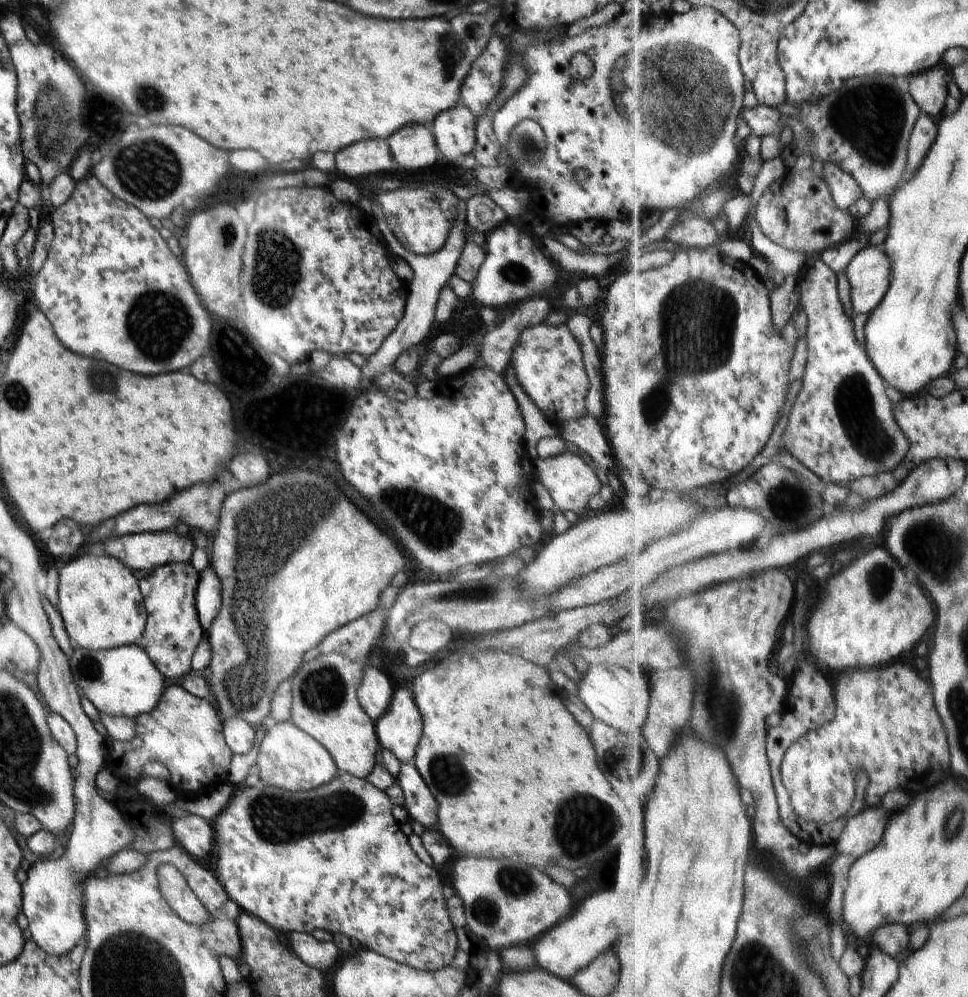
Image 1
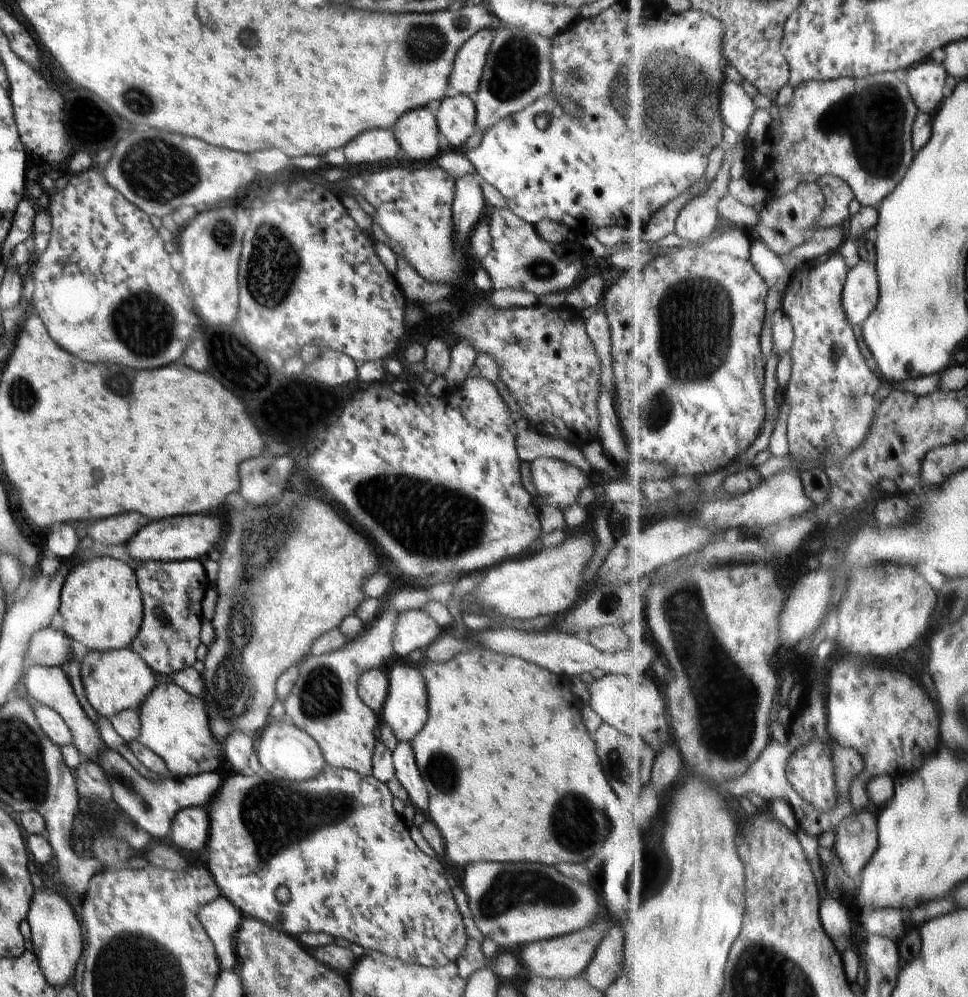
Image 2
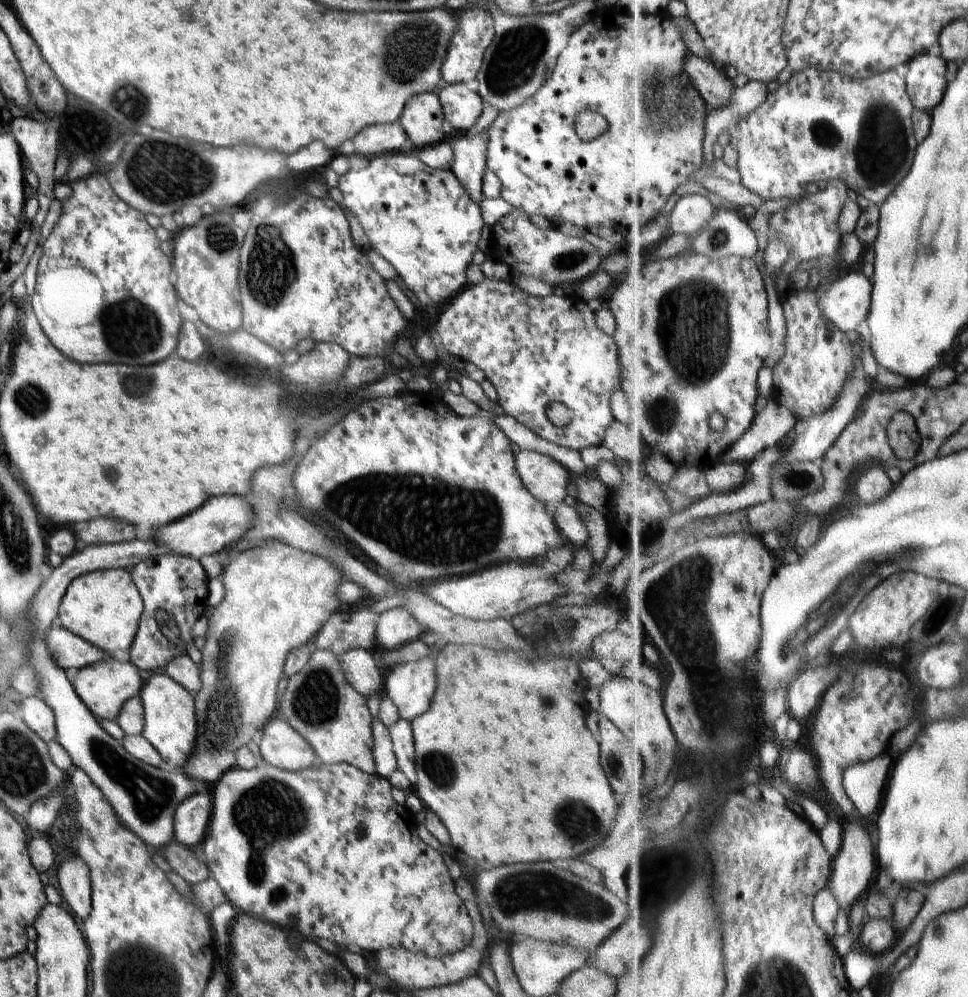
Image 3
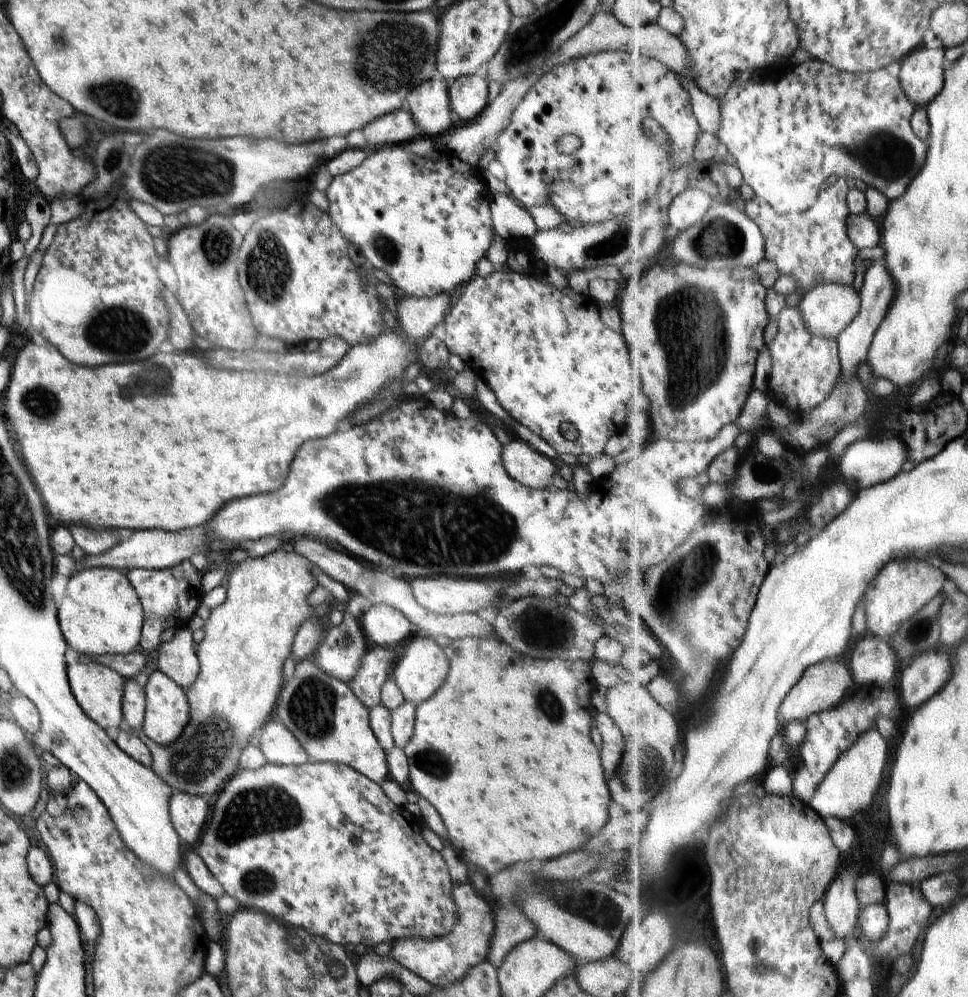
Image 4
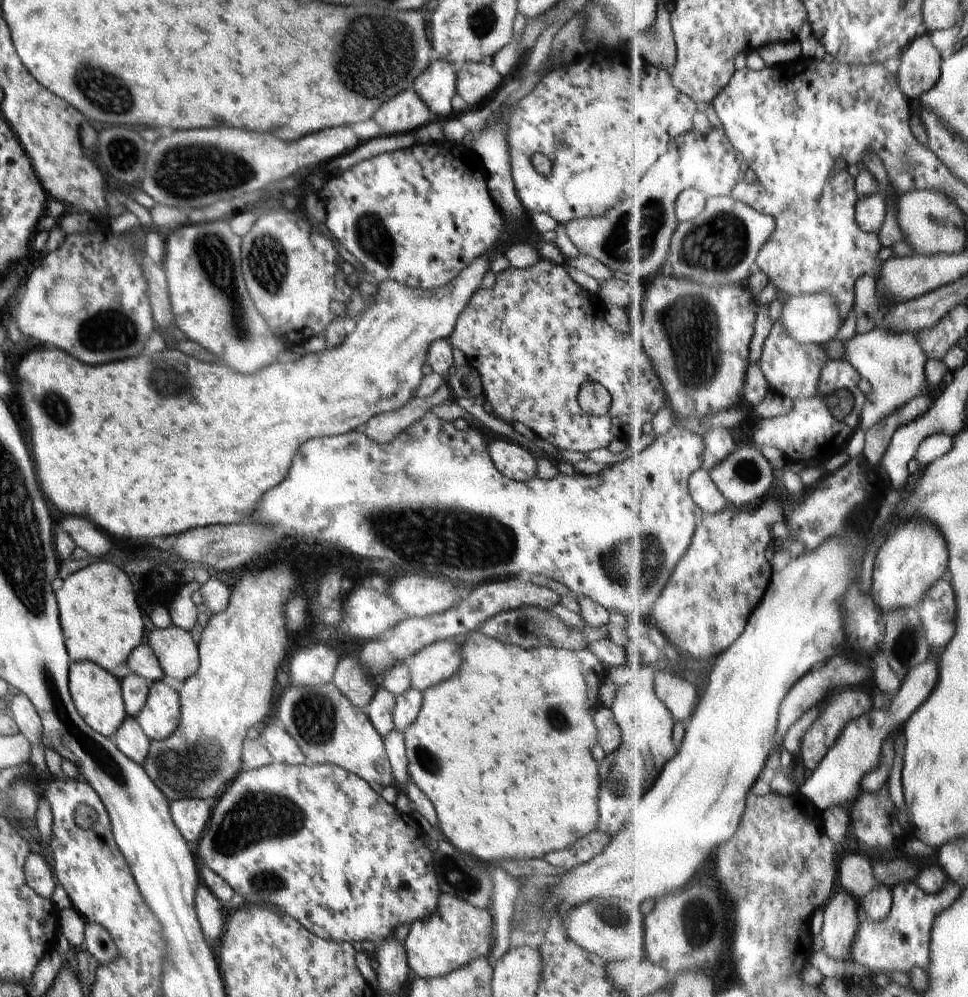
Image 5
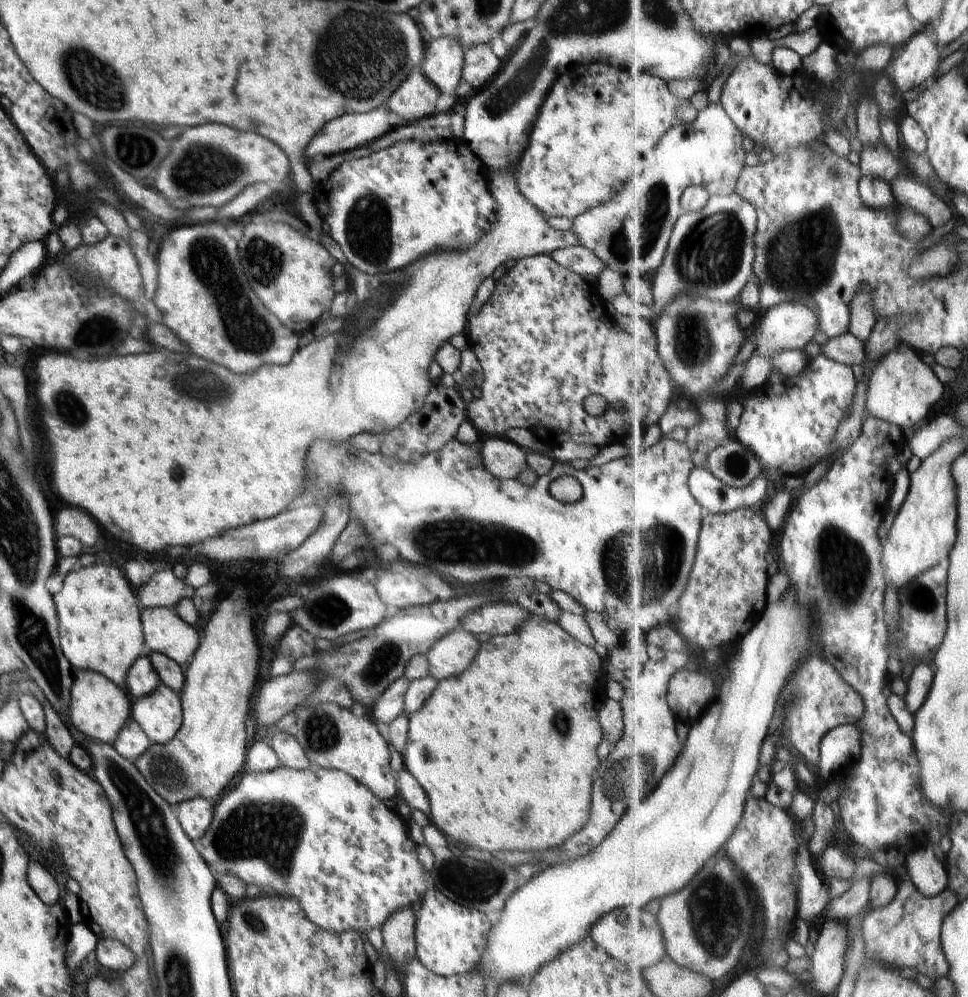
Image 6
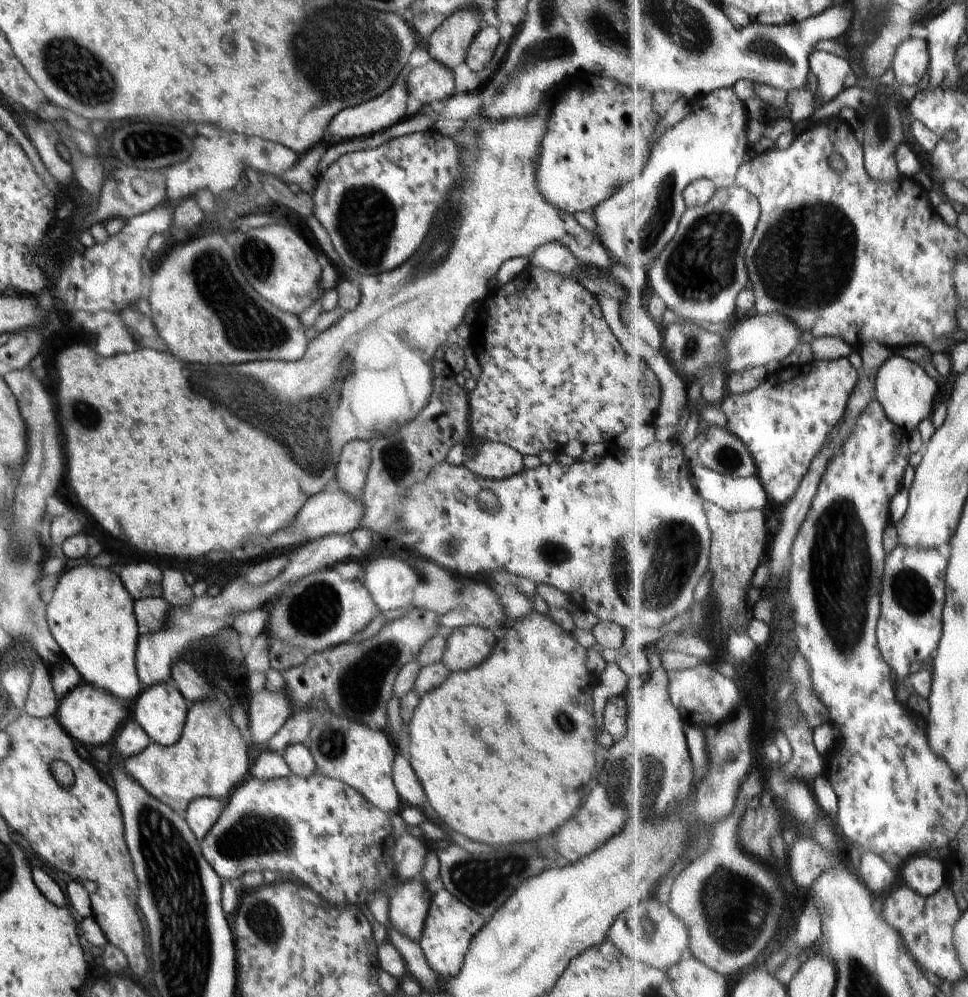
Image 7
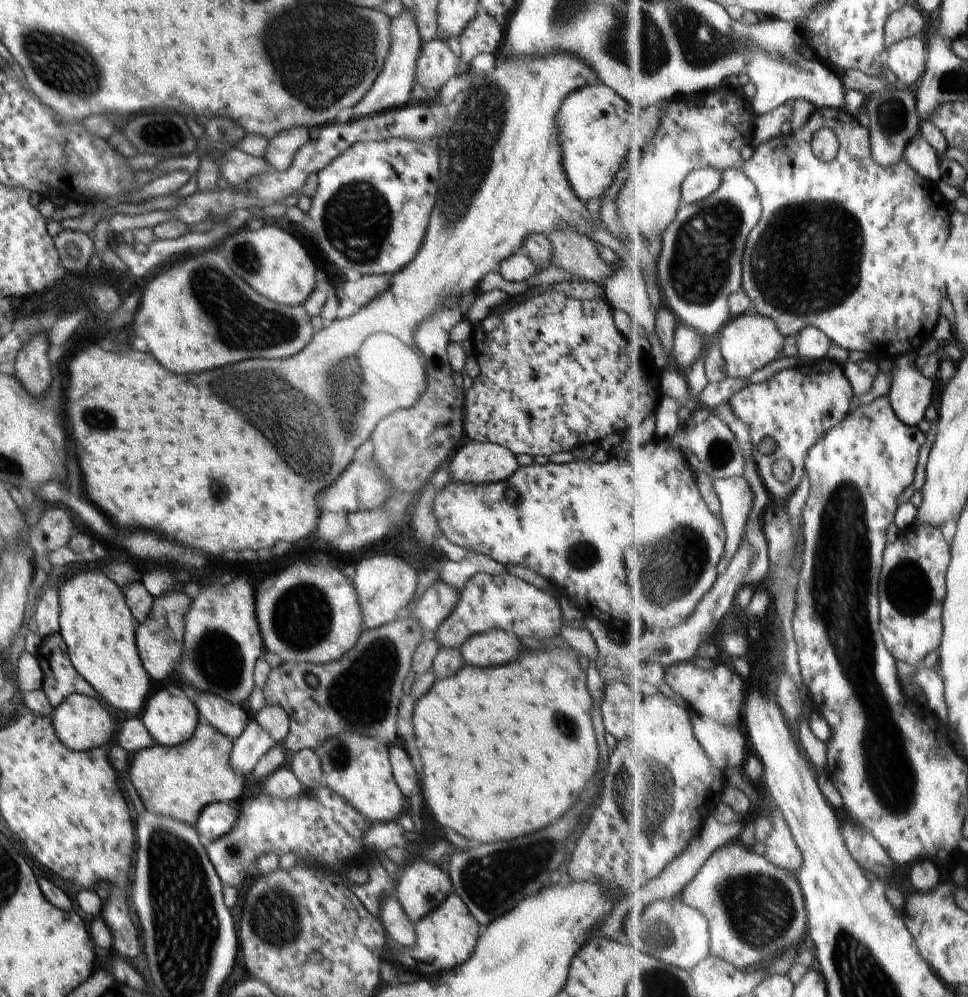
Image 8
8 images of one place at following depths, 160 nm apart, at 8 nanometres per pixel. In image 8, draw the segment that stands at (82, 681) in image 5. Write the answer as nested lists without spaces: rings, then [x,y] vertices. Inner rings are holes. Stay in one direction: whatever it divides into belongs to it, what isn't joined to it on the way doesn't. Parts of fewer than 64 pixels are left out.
[[[72,693],[59,705],[53,707],[50,718],[60,742],[75,751],[92,751],[98,747],[104,747],[115,738],[114,726],[116,722],[113,721],[106,707],[91,696]]]

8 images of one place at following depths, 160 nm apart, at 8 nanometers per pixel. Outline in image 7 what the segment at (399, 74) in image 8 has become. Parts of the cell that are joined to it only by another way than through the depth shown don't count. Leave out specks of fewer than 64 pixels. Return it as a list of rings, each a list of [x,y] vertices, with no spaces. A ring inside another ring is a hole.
[[[407,71],[401,74],[397,82],[388,89],[388,92],[384,92],[384,94],[378,96],[376,100],[370,100],[370,102],[360,104],[360,106],[356,106],[356,108],[342,110],[332,122],[329,122],[328,132],[330,138],[336,138],[336,142],[340,143],[357,138],[361,139],[388,130],[388,128],[394,126],[394,124],[398,124],[401,120],[408,118],[406,100],[408,100],[409,94],[407,93],[404,80],[406,73]]]

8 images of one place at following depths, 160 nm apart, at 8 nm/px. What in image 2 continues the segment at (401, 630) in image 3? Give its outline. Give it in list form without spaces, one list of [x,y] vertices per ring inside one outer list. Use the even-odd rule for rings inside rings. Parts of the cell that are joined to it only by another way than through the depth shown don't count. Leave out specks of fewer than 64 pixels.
[[[423,609],[401,612],[395,626],[394,652],[407,656],[412,651],[423,651],[443,633],[444,628]]]

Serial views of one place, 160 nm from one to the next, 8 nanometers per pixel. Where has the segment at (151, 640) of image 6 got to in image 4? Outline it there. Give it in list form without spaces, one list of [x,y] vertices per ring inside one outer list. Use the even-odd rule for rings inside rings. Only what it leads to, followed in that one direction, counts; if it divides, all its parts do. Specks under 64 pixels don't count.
[[[190,627],[177,629],[171,641],[162,642],[158,648],[157,670],[184,690],[194,684],[199,673],[199,660]]]

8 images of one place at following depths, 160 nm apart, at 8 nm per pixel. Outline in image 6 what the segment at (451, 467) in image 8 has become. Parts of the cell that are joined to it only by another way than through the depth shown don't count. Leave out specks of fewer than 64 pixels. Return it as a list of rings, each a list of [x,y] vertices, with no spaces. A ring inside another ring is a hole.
[[[483,438],[478,445],[483,465],[497,479],[516,480],[526,470],[526,449],[508,438]]]

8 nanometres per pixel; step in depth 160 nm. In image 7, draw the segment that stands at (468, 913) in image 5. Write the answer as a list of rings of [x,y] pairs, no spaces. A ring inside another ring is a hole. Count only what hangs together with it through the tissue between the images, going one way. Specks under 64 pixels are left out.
[[[444,887],[432,893],[429,914],[425,921],[423,936],[418,944],[423,950],[429,967],[444,980],[459,974],[465,962],[472,937],[485,925],[485,920],[468,905],[452,896]]]

